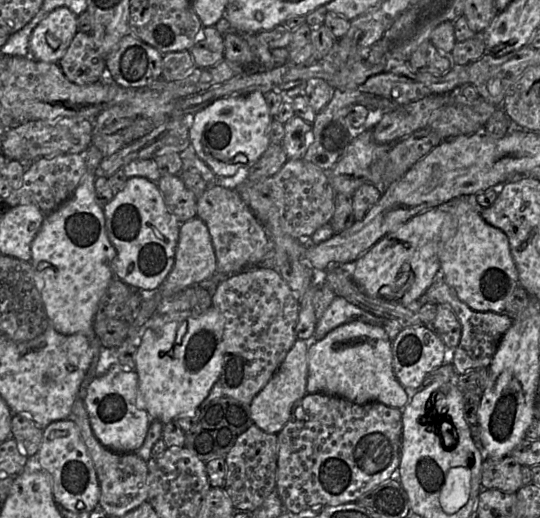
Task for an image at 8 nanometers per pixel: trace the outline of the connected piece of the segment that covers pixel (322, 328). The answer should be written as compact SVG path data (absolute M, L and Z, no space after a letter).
M335 296L322 317L317 321L312 341L321 340L336 327L352 321L373 324L374 317L370 312L348 302L343 297Z

